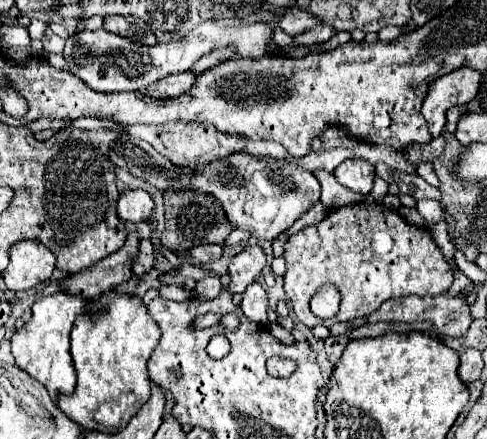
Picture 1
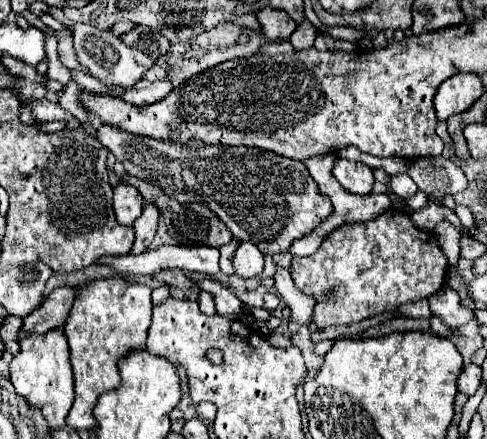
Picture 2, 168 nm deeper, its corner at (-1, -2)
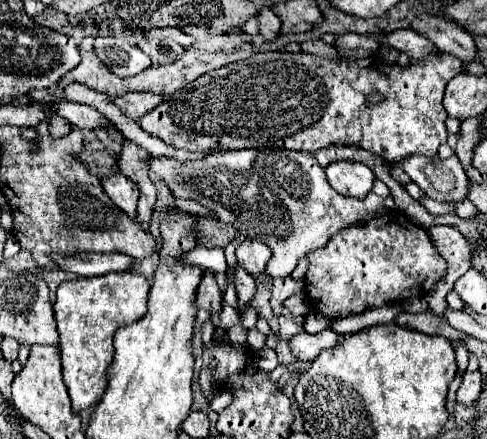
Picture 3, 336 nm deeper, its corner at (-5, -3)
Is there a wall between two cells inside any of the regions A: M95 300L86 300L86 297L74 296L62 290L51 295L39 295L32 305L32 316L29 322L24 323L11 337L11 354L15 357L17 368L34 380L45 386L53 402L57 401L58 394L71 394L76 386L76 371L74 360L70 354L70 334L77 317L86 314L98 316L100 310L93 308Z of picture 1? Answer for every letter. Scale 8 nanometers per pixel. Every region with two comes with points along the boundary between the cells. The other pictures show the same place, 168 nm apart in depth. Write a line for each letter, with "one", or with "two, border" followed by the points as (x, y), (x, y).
A: one

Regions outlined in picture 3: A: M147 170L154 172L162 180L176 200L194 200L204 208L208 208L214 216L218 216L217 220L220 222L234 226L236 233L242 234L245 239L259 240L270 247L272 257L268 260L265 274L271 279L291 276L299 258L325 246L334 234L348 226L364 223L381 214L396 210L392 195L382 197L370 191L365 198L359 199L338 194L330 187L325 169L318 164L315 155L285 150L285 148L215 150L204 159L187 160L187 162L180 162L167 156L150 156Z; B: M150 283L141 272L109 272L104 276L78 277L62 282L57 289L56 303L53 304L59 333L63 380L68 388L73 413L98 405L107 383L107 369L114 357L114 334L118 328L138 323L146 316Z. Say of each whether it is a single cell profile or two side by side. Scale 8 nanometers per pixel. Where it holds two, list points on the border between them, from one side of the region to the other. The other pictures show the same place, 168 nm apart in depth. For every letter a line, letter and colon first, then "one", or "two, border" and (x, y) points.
A: one
B: one

